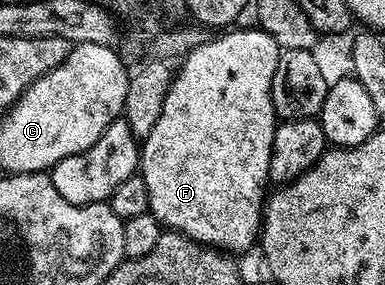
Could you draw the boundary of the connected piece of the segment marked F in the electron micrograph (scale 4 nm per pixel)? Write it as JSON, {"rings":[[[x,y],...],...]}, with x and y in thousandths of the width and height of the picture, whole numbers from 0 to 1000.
{"rings":[[[600,98],[579,119],[571,133],[558,133],[545,147],[545,140],[532,140],[509,165],[496,186],[486,189],[483,200],[473,207],[475,235],[460,246],[452,263],[444,305],[439,309],[439,337],[429,337],[429,379],[418,379],[418,411],[408,418],[408,435],[397,449],[397,463],[366,498],[366,607],[377,646],[387,646],[387,747],[405,765],[416,786],[423,789],[436,807],[462,807],[465,818],[491,828],[506,849],[522,849],[532,863],[556,863],[558,874],[582,884],[613,884],[610,877],[642,877],[652,860],[665,860],[668,839],[678,821],[678,796],[683,789],[683,730],[688,719],[688,677],[683,681],[683,663],[699,653],[699,561],[704,558],[704,523],[709,519],[709,477],[714,474],[714,449],[719,439],[719,418],[714,411],[714,382],[709,379],[709,337],[704,333],[704,312],[709,309],[709,253],[719,253],[719,211],[727,196],[727,168],[719,154],[719,140],[709,140],[709,126],[699,126],[688,109],[655,98],[655,105],[610,105],[621,98]]]}

